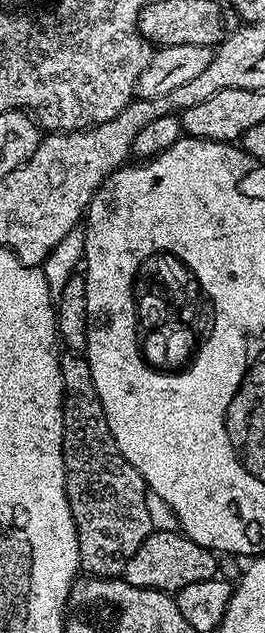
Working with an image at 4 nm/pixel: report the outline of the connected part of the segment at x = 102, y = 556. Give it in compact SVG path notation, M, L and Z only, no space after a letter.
M80 352L61 353L60 371L64 389L62 400L64 487L76 525L80 570L94 578L118 578L123 575L126 560L134 556L142 540L146 540L146 536L153 531L149 511L146 509L146 496L149 489L145 486L144 477L140 475L138 468L134 468L134 464L130 464L130 460L122 456L110 432L110 424L106 424L106 412L102 408L102 400L98 400L98 388L94 388L94 376L90 376L87 357Z

